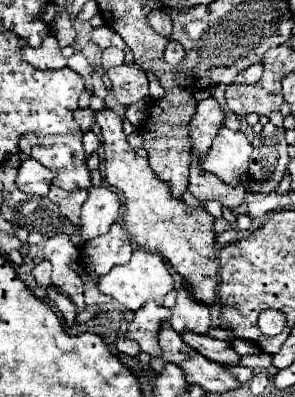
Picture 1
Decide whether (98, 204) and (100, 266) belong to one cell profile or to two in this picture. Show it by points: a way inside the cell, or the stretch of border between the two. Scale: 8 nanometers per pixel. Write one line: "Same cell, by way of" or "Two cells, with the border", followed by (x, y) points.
Two cells, with the border (85, 241), (89, 242), (91, 239), (95, 239), (95, 237), (108, 233), (111, 225), (120, 221)

